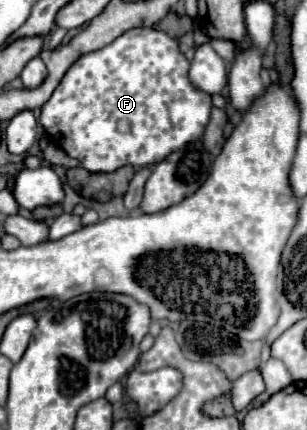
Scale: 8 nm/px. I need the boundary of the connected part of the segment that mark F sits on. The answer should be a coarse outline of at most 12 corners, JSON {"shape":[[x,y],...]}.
{"shape":[[134,28],[80,56],[40,124],[88,172],[202,138],[178,40]]}

